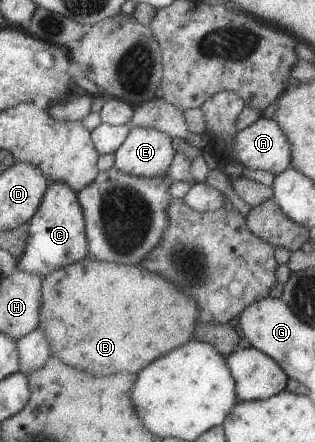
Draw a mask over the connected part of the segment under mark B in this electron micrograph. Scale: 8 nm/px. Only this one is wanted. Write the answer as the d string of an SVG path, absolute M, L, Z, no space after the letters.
M85 257L79 262L58 268L42 279L39 327L49 341L52 356L93 376L108 377L113 372L117 374L123 370L137 374L156 358L194 338L199 321L197 304L165 278L143 270L139 265L115 264Z

